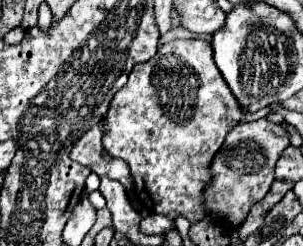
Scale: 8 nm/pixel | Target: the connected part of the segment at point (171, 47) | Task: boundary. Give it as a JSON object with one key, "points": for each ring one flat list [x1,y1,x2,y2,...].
{"points":[[175,40,175,42,169,42,169,44,161,46,151,60,147,60,147,62,143,62,143,64,139,64,139,66,133,66,127,84,125,84,125,86,119,90,119,94,111,100,111,106,109,106,109,110,107,110,107,118,103,118,103,148,105,148,111,156,121,158,121,160,125,160,125,162,129,164,137,200,139,200,149,212,153,212,153,214,163,214,163,216,167,216,167,218,171,218,171,220,175,220,177,216,183,216,183,218,187,218,191,224,195,224,195,222,203,220,203,218,207,216,207,212,209,212,209,210,203,206,203,192,205,192,205,188,211,184,211,172,209,172,211,160,213,160,213,156,217,154,217,150,221,148,221,144,225,142,225,134,227,134,233,126,239,124,241,116,243,116,243,110,241,110,239,104,235,102,229,86,225,84,223,76,219,74,217,66,215,66,215,62,213,62,213,48,211,48,211,44,209,44,207,40]]}

